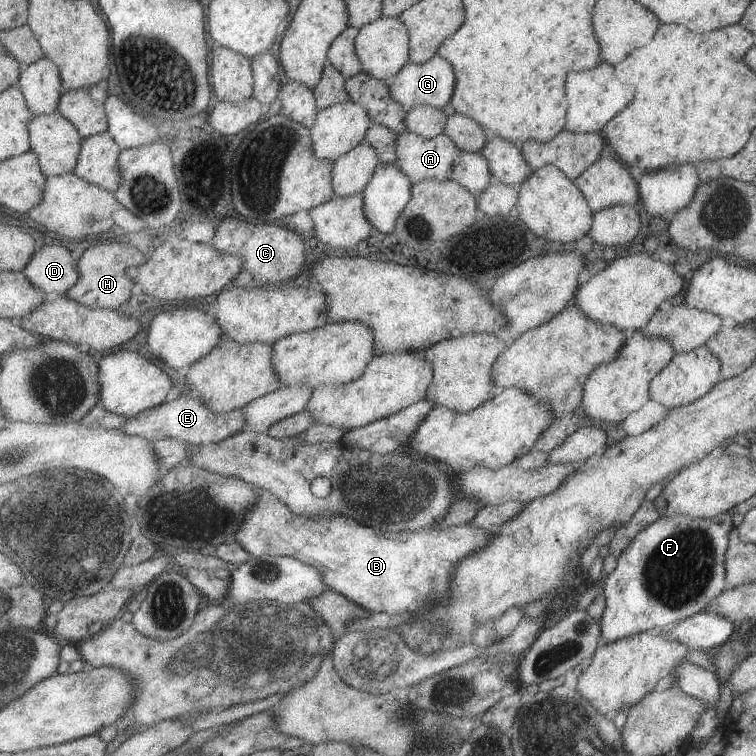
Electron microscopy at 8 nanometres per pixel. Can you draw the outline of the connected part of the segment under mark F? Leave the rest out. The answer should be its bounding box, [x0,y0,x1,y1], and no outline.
[598,512,733,644]

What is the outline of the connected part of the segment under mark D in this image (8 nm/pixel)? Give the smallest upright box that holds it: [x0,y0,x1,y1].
[23,244,81,296]

